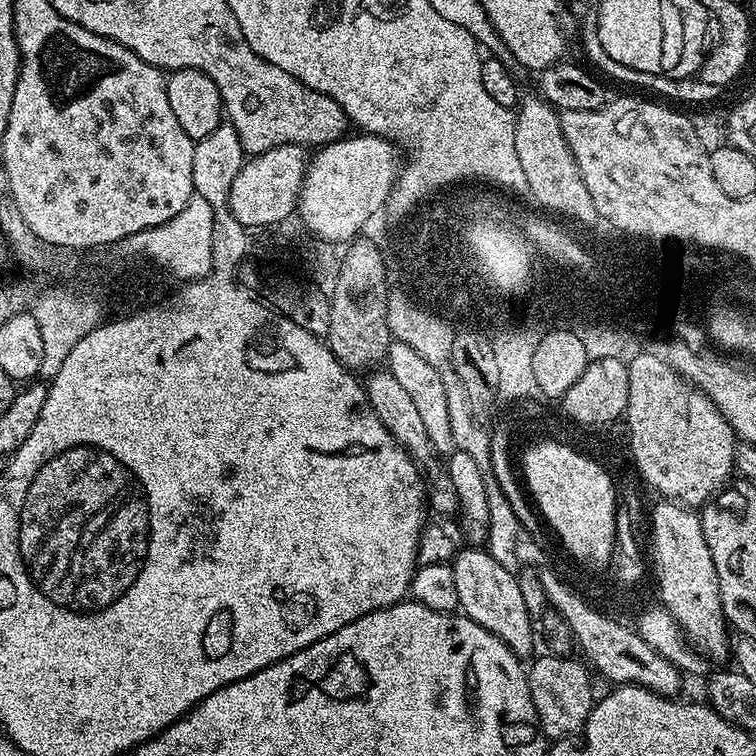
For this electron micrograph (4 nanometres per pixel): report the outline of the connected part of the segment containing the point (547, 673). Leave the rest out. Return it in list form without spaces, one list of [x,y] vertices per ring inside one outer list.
[[[568,654],[537,655],[527,669],[530,698],[534,702],[534,710],[538,714],[540,731],[549,741],[567,740],[583,733],[584,724],[592,713],[594,695],[592,696],[592,680],[588,677],[589,669],[571,660]]]

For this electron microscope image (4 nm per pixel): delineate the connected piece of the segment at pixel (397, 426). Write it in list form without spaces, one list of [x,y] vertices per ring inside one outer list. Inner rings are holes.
[[[372,370],[367,373],[366,391],[368,394],[368,404],[374,410],[374,414],[381,422],[387,426],[388,431],[392,433],[393,438],[403,444],[408,450],[408,455],[416,461],[417,465],[426,473],[426,500],[436,512],[448,516],[457,511],[456,495],[454,494],[454,486],[450,482],[447,471],[435,460],[434,449],[430,438],[427,437],[426,427],[423,426],[421,418],[415,409],[414,402],[410,398],[410,394],[406,394],[406,390],[402,388],[401,383],[394,378],[394,374],[389,370],[376,372]]]

